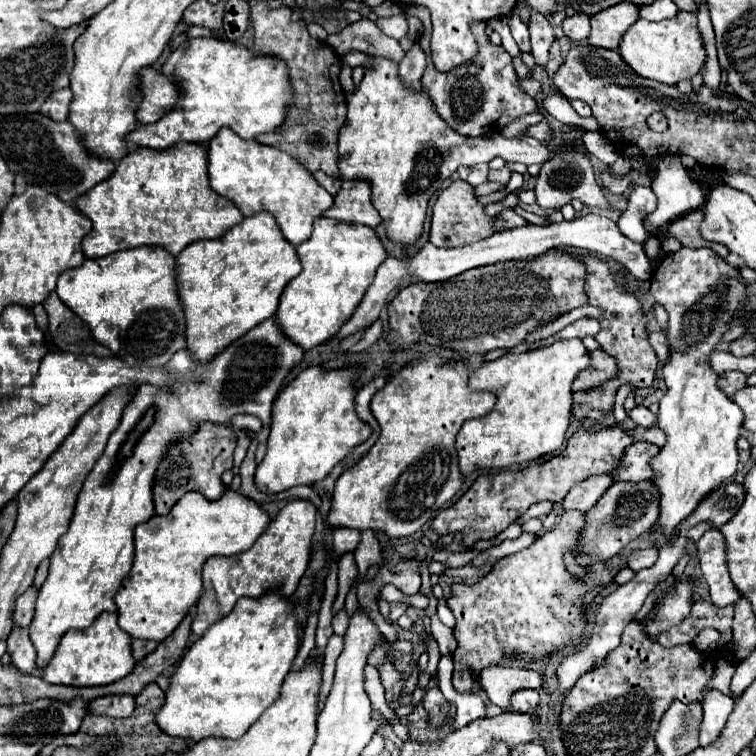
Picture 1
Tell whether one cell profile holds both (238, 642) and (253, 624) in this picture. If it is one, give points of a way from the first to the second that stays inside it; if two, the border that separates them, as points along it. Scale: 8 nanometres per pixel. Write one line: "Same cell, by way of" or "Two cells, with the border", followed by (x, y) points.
Same cell, by way of (235, 628)

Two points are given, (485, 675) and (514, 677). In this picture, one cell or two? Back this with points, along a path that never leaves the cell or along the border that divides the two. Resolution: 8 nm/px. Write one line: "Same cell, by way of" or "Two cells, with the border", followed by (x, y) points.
Same cell, by way of (499, 675)

